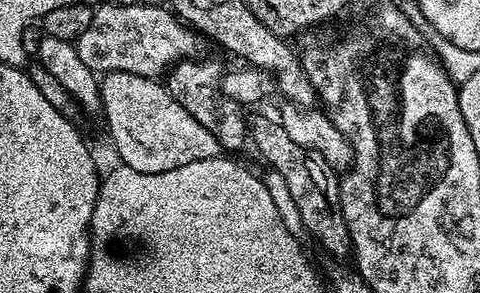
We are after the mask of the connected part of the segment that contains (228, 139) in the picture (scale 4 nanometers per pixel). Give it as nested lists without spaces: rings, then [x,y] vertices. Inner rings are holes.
[[[200,60],[180,61],[167,70],[166,84],[170,95],[174,95],[174,99],[178,99],[178,103],[182,103],[182,107],[186,107],[186,111],[190,111],[190,115],[194,115],[194,119],[198,119],[198,123],[202,123],[202,127],[206,127],[206,131],[218,139],[221,150],[240,149],[244,140],[247,142],[250,137],[250,125],[246,117],[244,121],[245,110],[220,90],[222,68],[219,63]]]

